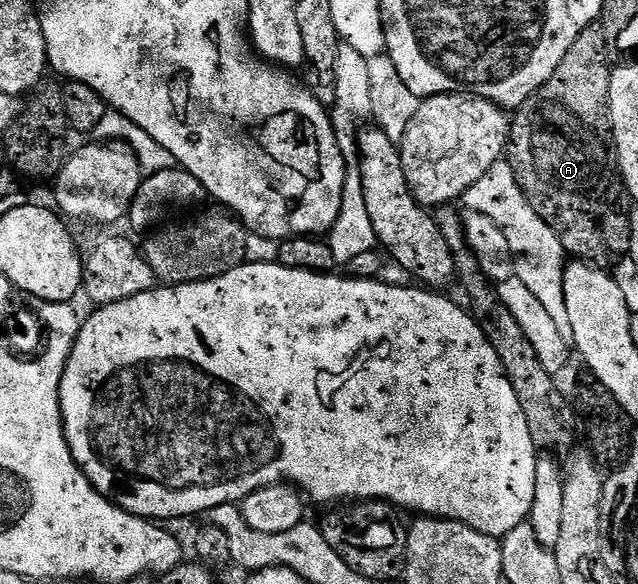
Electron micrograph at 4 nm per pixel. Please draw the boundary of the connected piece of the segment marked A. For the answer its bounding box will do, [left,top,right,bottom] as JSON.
[506,24,614,264]

